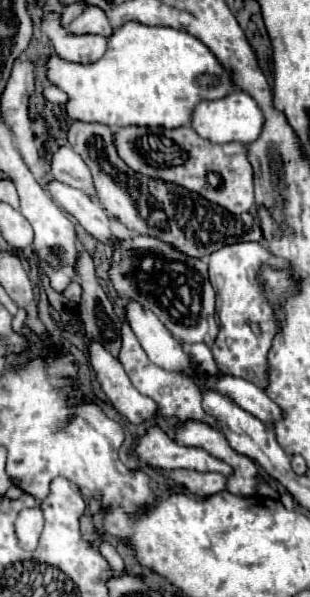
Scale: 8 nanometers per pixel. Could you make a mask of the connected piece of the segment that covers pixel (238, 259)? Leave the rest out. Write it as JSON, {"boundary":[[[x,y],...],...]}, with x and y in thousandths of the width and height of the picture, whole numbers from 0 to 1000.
{"boundary":[[[748,407],[723,410],[674,429],[674,469],[697,487],[697,524],[710,554],[684,578],[684,591],[710,625],[781,631],[832,648],[858,648],[865,625],[865,585],[890,558],[890,534],[877,514],[845,497],[852,481],[832,474],[826,457],[845,441],[884,451],[916,451],[929,441],[903,430],[877,430],[839,407]]]}

